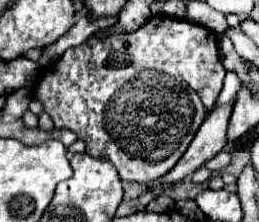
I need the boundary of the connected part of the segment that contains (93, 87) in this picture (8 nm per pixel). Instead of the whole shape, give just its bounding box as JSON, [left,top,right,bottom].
[35,16,225,184]

